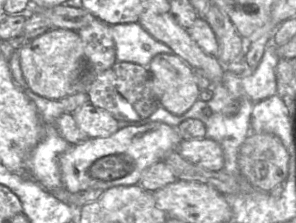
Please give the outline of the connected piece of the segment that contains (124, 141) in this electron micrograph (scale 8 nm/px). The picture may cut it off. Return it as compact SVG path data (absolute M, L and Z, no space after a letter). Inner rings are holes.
M163 122L140 126L126 126L105 138L88 138L71 145L59 158L63 187L70 192L89 188L103 190L126 185L138 185L143 171L163 161L172 150L177 150L182 137L175 127Z

